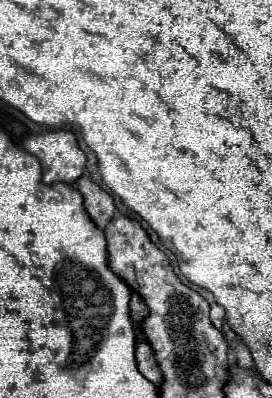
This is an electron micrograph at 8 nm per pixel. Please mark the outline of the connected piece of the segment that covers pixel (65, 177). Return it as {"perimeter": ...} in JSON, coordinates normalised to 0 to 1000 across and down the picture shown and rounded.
{"perimeter":[[[206,324],[125,339],[88,349],[81,369],[140,394],[154,415],[154,455],[169,465],[206,455],[272,460],[316,430],[316,389],[257,329]]]}

